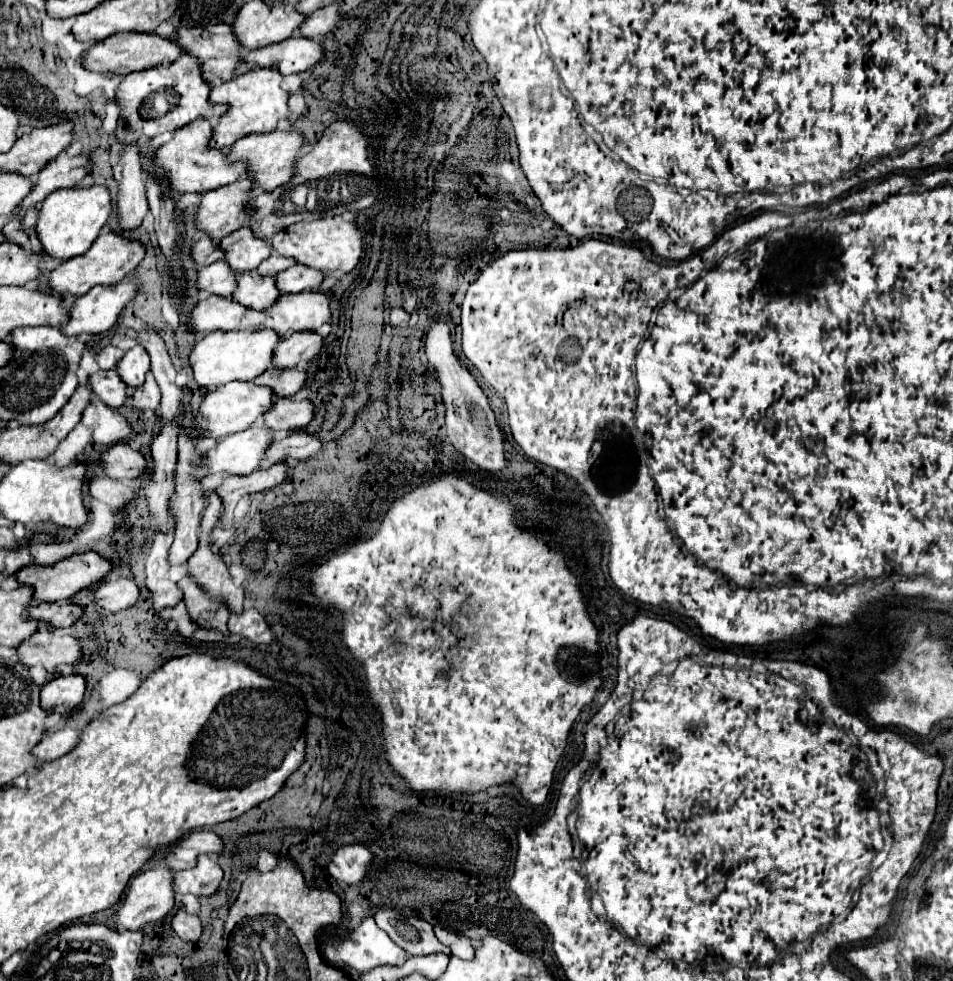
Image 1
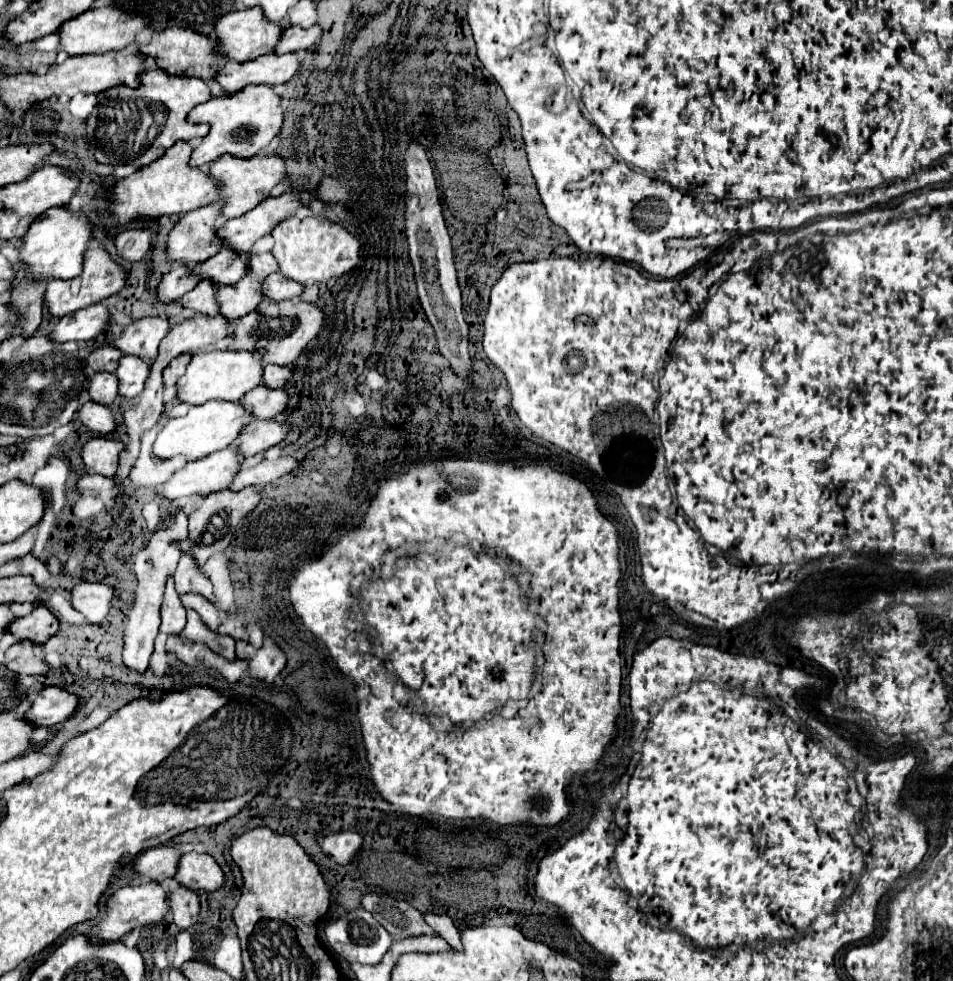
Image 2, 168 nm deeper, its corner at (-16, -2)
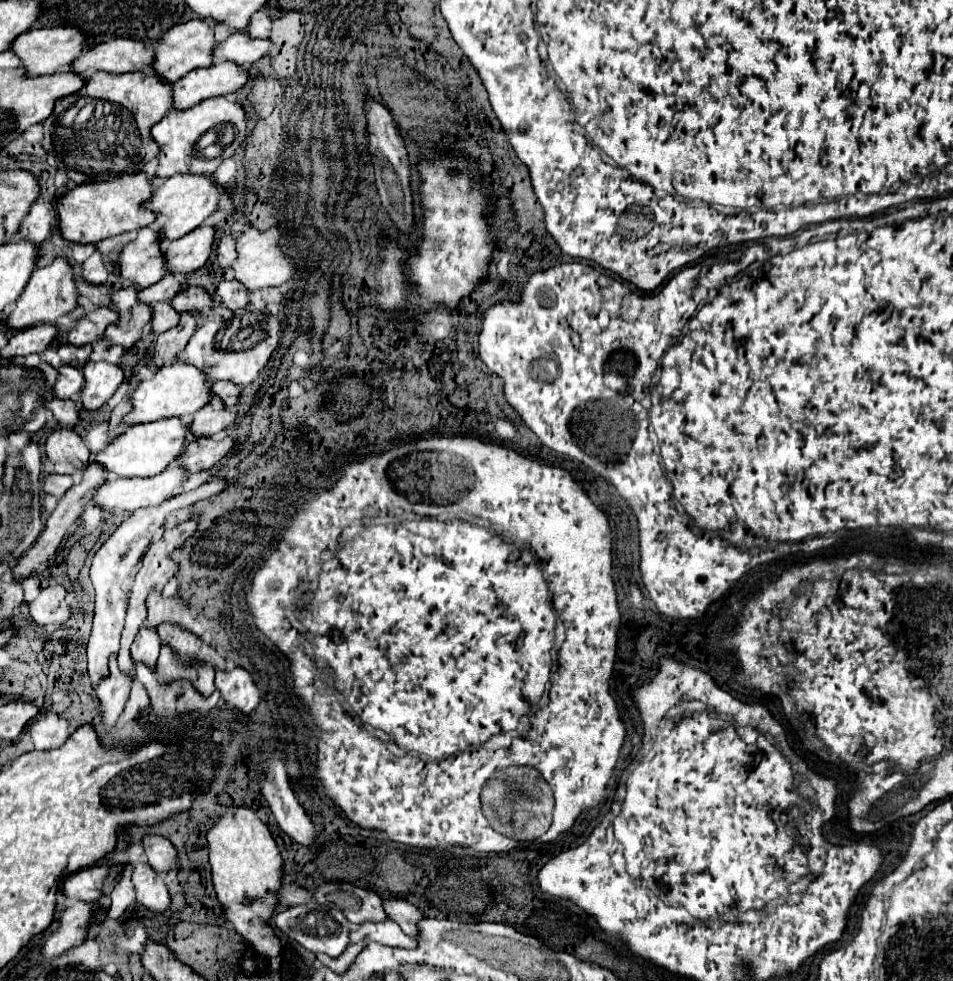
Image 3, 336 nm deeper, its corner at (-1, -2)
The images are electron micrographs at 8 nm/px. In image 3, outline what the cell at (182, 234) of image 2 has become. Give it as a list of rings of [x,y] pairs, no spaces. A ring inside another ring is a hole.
[[[145,227],[139,229],[139,235],[135,241],[131,241],[119,259],[121,275],[129,281],[133,281],[135,287],[145,289],[153,283],[157,283],[167,271],[165,271],[165,255],[161,255],[163,239],[157,235],[157,229]]]

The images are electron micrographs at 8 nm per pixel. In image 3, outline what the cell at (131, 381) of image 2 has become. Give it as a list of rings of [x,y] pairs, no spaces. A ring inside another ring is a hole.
[[[97,361],[97,363],[87,363],[83,367],[85,375],[85,387],[81,391],[83,407],[85,409],[99,409],[103,407],[117,387],[125,381],[125,373],[119,365],[111,365],[107,361]]]

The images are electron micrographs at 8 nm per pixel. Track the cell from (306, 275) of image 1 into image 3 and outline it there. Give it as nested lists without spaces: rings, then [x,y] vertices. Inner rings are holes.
[[[225,279],[225,281],[221,281],[219,287],[217,287],[217,291],[215,291],[215,295],[231,311],[245,309],[249,305],[249,301],[251,301],[251,291],[245,291],[245,287],[241,287],[241,283],[237,283],[237,279]]]

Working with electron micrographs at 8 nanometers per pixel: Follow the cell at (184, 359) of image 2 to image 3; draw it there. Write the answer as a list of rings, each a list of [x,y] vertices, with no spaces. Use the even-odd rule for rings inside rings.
[[[183,313],[181,323],[177,327],[173,327],[171,331],[161,333],[159,339],[157,339],[157,345],[155,345],[155,353],[153,353],[155,365],[161,367],[161,365],[167,365],[169,361],[175,361],[177,351],[185,349],[185,343],[193,335],[195,327],[197,327],[195,317],[191,313]]]

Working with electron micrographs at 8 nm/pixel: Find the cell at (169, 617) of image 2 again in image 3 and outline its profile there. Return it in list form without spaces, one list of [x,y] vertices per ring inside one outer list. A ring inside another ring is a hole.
[[[143,623],[137,639],[131,645],[131,657],[135,661],[147,663],[149,667],[155,667],[155,661],[159,657],[159,647],[161,647],[161,639],[157,635],[157,629]]]

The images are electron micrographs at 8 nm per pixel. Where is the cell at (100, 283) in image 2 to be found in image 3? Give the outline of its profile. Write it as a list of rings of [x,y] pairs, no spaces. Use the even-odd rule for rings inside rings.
[[[57,257],[53,263],[37,269],[27,287],[23,289],[21,297],[15,303],[13,313],[7,317],[7,325],[13,329],[25,329],[25,327],[33,327],[39,323],[55,323],[61,315],[67,315],[69,311],[73,311],[77,307],[77,285],[75,285],[75,273],[73,267],[69,263],[69,259],[65,257]]]

